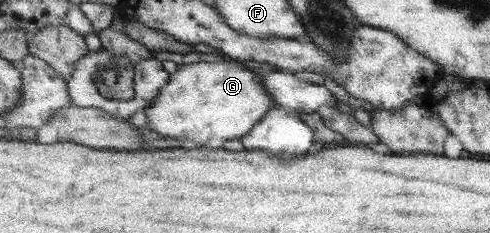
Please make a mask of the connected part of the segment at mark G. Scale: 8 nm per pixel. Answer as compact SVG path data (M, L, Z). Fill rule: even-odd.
M225 58L224 62L200 62L194 60L194 62L190 64L180 64L179 71L170 74L170 81L167 82L165 87L162 87L161 91L158 93L158 97L153 99L153 101L144 108L144 113L148 117L147 124L149 125L149 128L153 132L163 136L163 138L173 138L177 140L180 149L195 149L195 144L199 144L200 148L219 149L222 147L223 141L246 138L256 127L257 123L262 122L266 113L274 107L275 100L270 96L270 92L266 90L266 86L260 82L260 75L256 75L253 71L247 70L247 68L242 64L239 64L239 61L237 60Z

